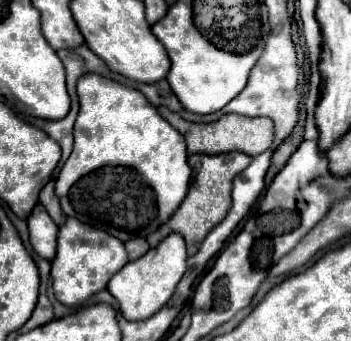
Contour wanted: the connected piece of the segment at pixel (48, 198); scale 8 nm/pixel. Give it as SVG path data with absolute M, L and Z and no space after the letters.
M50 180L50 182L42 188L42 192L40 192L40 202L44 204L44 208L48 210L48 214L52 216L52 220L56 220L58 226L62 226L62 224L66 222L66 216L64 216L64 212L62 212L62 208L60 208L60 200L58 200L58 196L54 194L54 180Z

